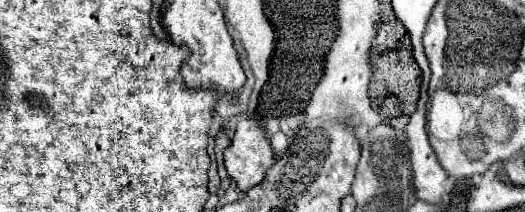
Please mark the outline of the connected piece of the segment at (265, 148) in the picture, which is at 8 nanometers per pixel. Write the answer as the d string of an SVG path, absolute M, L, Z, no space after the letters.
M242 119L236 127L236 133L234 133L230 145L224 149L224 165L226 165L228 175L236 181L238 189L242 193L246 193L248 189L256 187L264 179L264 175L272 167L272 163L274 163L274 153L272 153L270 141L266 139L264 129L254 119Z

